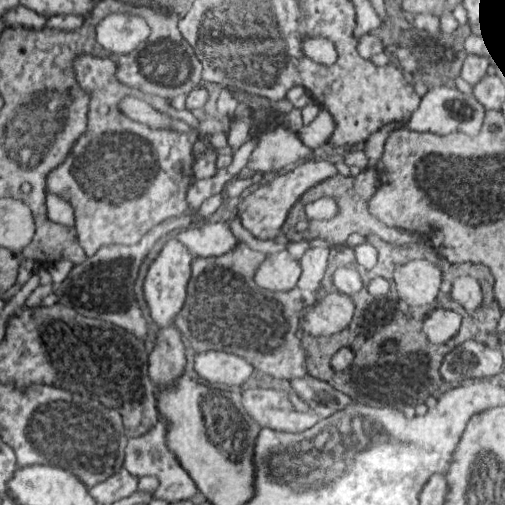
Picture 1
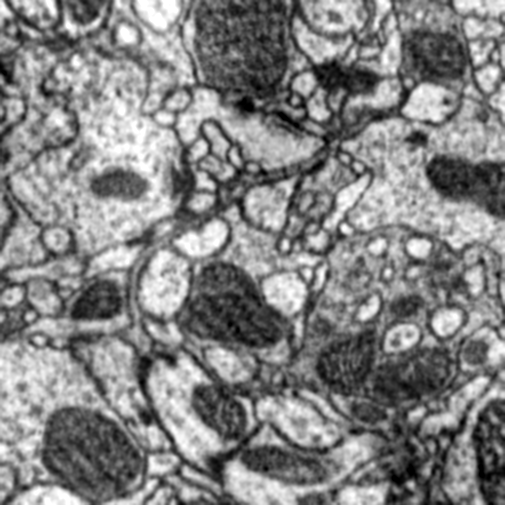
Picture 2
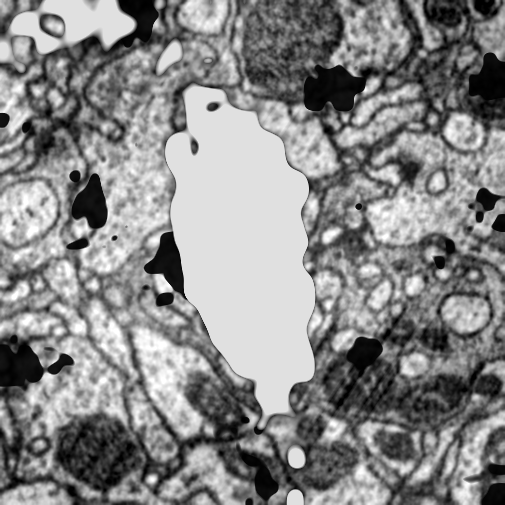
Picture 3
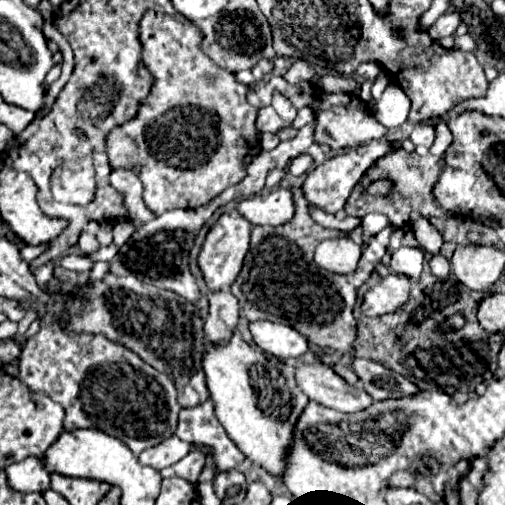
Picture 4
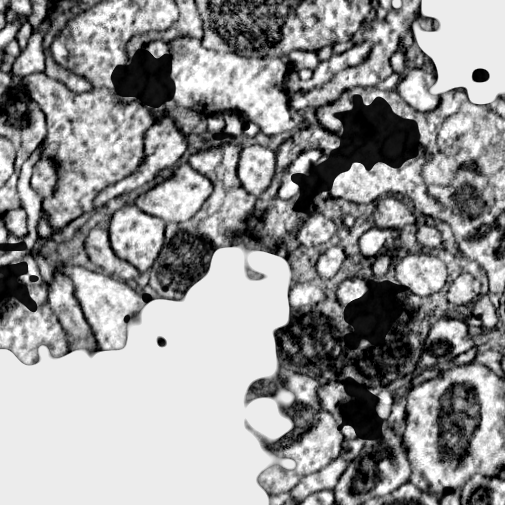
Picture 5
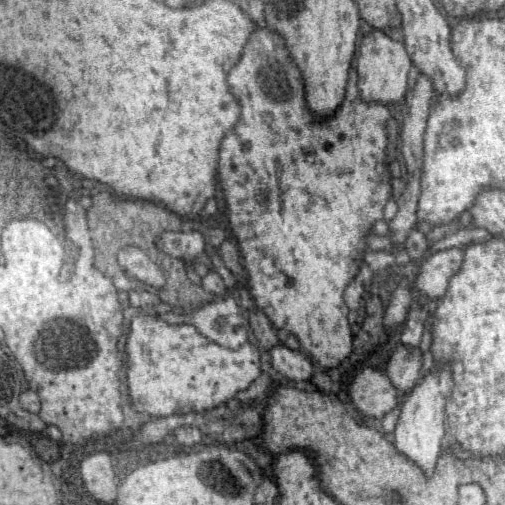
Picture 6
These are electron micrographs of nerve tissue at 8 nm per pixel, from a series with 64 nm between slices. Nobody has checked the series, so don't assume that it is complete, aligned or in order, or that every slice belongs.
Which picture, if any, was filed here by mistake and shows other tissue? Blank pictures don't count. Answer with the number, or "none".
6

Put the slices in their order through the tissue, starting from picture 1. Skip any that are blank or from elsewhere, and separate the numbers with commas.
1, 4, 2, 3, 5

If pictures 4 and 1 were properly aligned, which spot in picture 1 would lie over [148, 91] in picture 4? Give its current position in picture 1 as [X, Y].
[77, 126]

